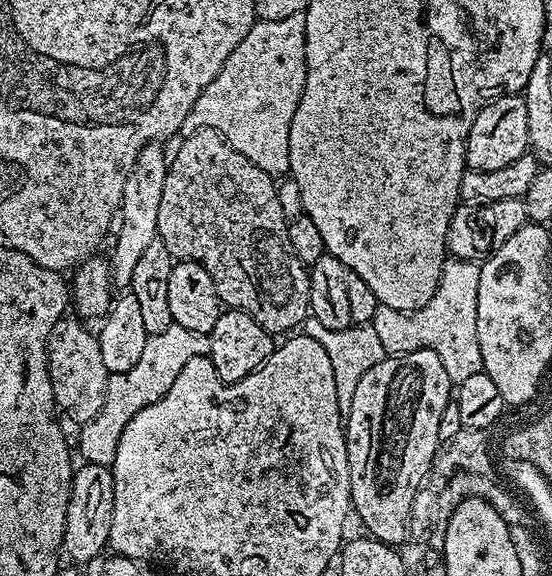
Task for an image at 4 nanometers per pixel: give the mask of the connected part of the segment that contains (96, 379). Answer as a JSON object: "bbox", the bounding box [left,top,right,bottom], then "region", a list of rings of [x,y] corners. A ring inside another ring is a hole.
{"bbox":[45,318,108,425],"region":[[[64,318],[53,322],[45,337],[47,354],[47,374],[51,383],[55,407],[59,412],[69,414],[81,425],[88,424],[101,408],[105,396],[108,371],[101,362],[99,337],[91,332],[78,319]]]}

